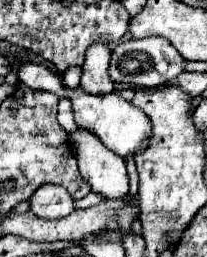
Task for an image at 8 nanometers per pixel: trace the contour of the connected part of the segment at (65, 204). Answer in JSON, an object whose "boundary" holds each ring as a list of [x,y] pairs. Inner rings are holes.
{"boundary":[[[41,185],[29,199],[31,213],[41,219],[61,219],[75,209],[75,201],[59,185]]]}

